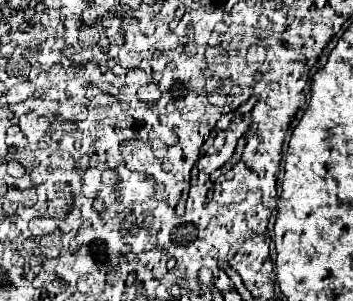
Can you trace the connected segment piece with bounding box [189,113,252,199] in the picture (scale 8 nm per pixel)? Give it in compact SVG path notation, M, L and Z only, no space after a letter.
M250 113L237 115L234 126L217 132L213 146L200 157L191 171L191 179L198 178L196 186L190 188L190 197L204 199L206 195L207 199L208 191L214 186L210 181L210 174L232 158L239 139L247 133L251 123Z

